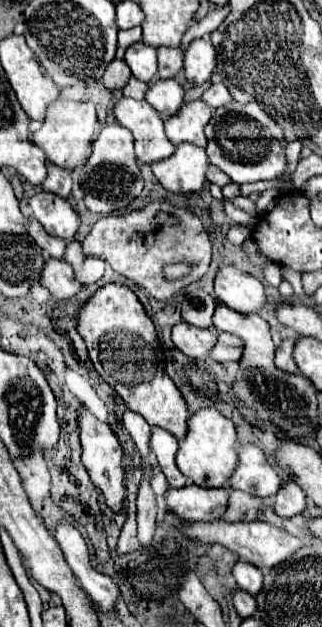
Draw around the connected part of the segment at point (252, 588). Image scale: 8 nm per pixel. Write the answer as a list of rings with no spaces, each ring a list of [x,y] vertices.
[[[237,561],[233,567],[233,577],[235,577],[239,589],[243,589],[251,595],[257,595],[263,587],[263,573],[261,573],[261,569],[255,569],[255,565]]]

